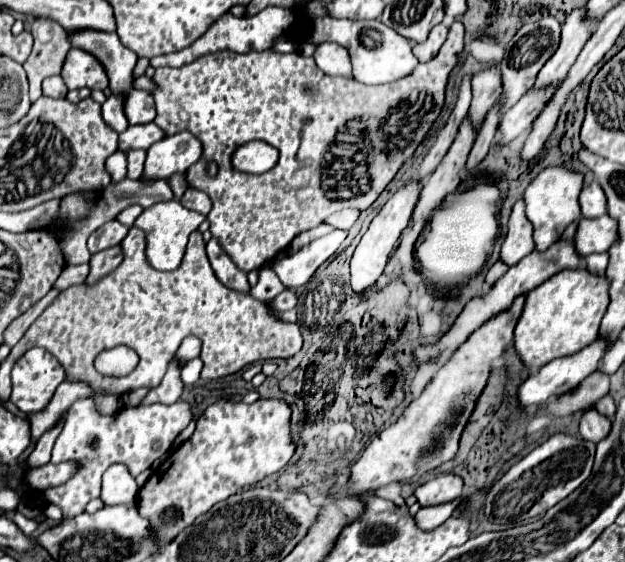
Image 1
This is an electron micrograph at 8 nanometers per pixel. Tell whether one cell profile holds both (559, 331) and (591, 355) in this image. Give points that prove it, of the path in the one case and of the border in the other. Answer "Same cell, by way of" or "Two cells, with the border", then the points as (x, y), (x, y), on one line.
Two cells, with the border (541, 367), (555, 359), (578, 353), (598, 338)

